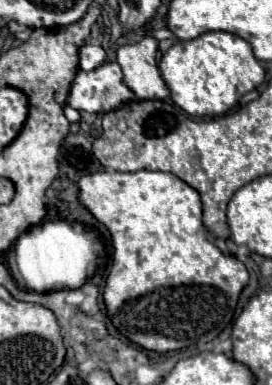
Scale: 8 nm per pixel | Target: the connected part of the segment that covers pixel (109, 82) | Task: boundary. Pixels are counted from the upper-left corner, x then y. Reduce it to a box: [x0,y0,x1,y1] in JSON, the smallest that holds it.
[67,62,135,112]

